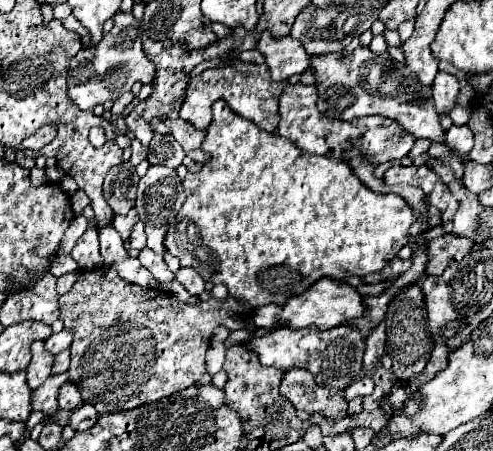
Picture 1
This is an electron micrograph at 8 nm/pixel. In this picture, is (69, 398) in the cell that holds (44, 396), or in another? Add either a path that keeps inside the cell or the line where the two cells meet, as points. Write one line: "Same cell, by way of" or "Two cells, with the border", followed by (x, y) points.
Two cells, with the border (58, 408), (59, 391), (61, 390), (61, 387), (69, 380)

